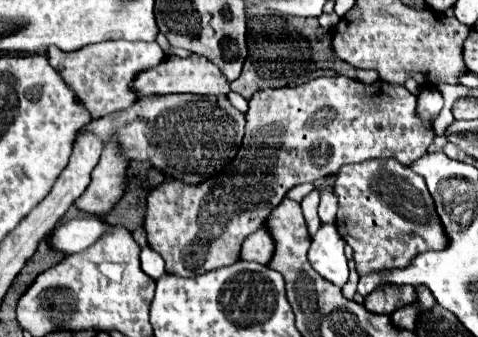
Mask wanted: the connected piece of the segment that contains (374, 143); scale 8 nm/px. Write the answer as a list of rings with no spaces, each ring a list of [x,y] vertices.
[[[320,76],[296,88],[258,90],[246,112],[244,142],[222,174],[200,184],[186,184],[170,178],[148,194],[144,218],[148,244],[164,258],[168,274],[200,276],[230,266],[240,256],[242,240],[264,224],[268,214],[282,202],[290,188],[336,174],[344,164],[370,158],[396,158],[404,166],[410,166],[420,154],[428,152],[434,136],[432,124],[416,118],[416,96],[404,86],[392,86],[384,80],[364,84],[346,76]]]

